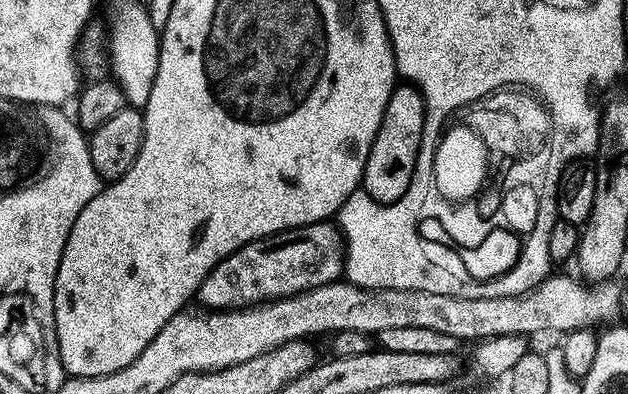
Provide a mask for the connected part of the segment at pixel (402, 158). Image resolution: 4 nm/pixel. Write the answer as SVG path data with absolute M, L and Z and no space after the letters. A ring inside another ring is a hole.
M409 83L395 84L388 99L388 107L384 107L384 119L372 143L372 151L368 155L368 163L362 176L361 188L379 205L396 203L408 191L412 175L416 171L418 152L422 149L425 118L426 101L422 98L421 91Z

